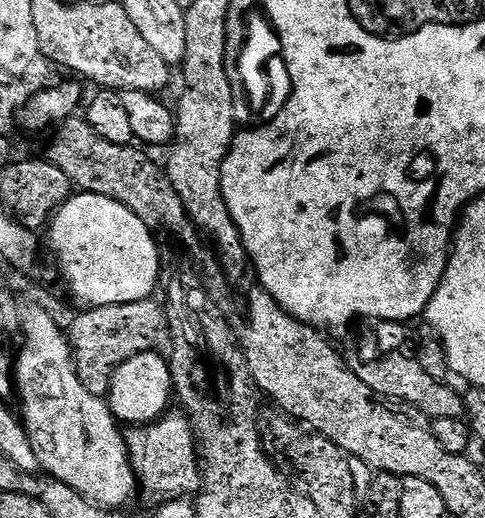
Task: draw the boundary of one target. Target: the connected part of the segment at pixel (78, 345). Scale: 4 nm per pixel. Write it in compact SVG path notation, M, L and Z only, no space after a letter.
M157 298L132 301L131 304L112 304L107 307L92 307L79 310L78 316L68 326L68 338L74 353L74 365L88 393L110 394L110 379L132 357L145 351L161 348L162 338L168 331L167 308L157 303Z

